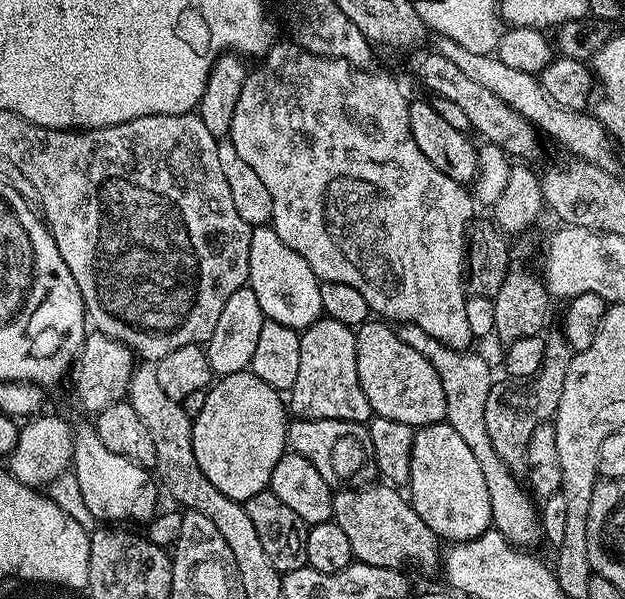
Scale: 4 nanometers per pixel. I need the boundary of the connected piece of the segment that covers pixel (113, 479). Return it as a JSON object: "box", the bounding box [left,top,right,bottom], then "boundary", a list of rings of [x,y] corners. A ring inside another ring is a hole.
{"box":[72,423,160,522],"boundary":[[[93,423],[77,425],[72,471],[76,482],[80,482],[80,491],[88,510],[92,510],[92,514],[100,522],[149,522],[159,511],[160,488],[151,469],[128,462],[128,458],[120,458],[120,454],[112,454],[112,450],[108,450],[108,446],[100,442],[100,434],[96,434]]]}

